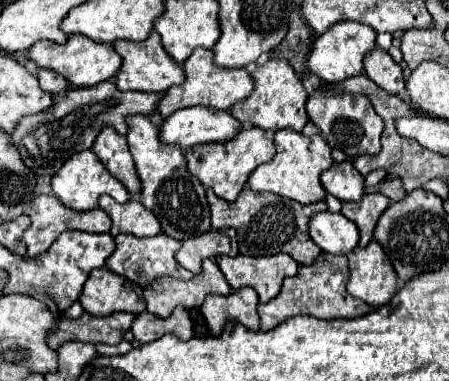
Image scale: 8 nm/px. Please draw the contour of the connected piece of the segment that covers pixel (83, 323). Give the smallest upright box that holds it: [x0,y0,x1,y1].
[47,311,131,349]

